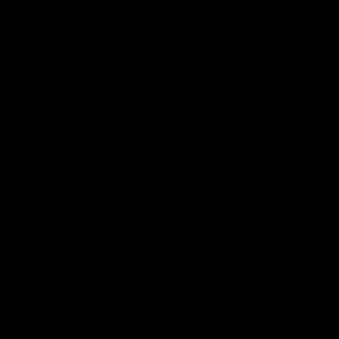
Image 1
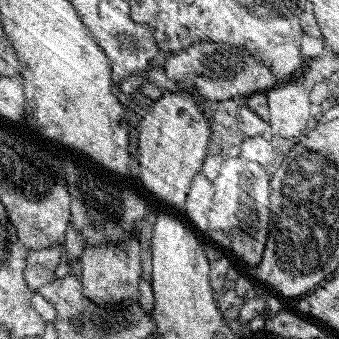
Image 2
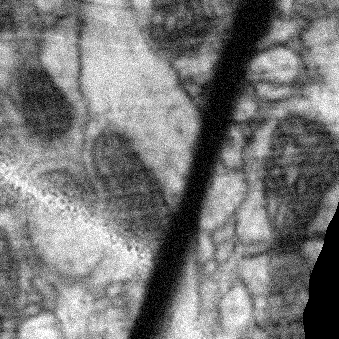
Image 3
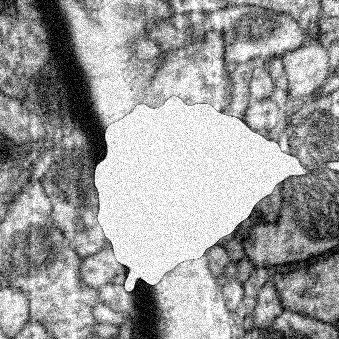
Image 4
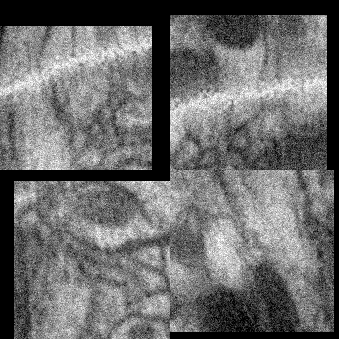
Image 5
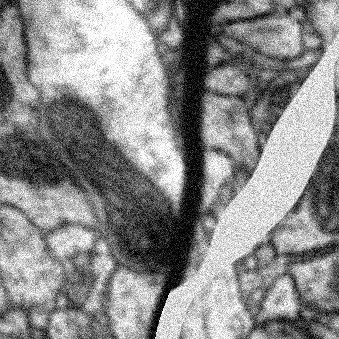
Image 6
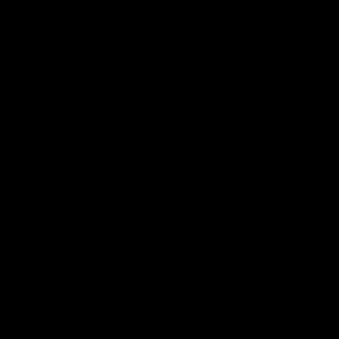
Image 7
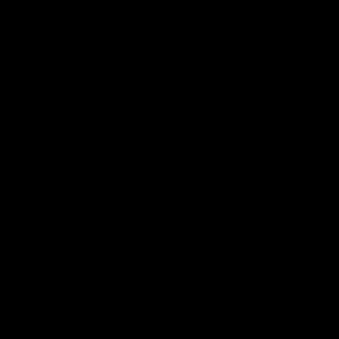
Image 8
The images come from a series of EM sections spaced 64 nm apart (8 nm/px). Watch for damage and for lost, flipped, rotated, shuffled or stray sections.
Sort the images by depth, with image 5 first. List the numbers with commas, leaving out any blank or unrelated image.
5, 2, 4, 6, 3

